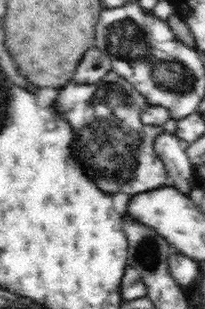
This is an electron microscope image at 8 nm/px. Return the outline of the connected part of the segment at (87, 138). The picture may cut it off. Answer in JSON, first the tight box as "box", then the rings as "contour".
{"box":[56,70,168,195],"contour":[[[110,70],[96,84],[68,84],[59,91],[60,95],[56,99],[58,113],[64,115],[64,119],[70,122],[76,133],[76,157],[80,157],[80,163],[86,169],[92,169],[96,175],[104,175],[102,179],[96,179],[100,189],[104,189],[106,193],[122,191],[134,195],[168,185],[167,171],[154,150],[154,141],[164,133],[164,129],[162,126],[146,125],[142,122],[141,111],[150,105],[132,83]]]}

